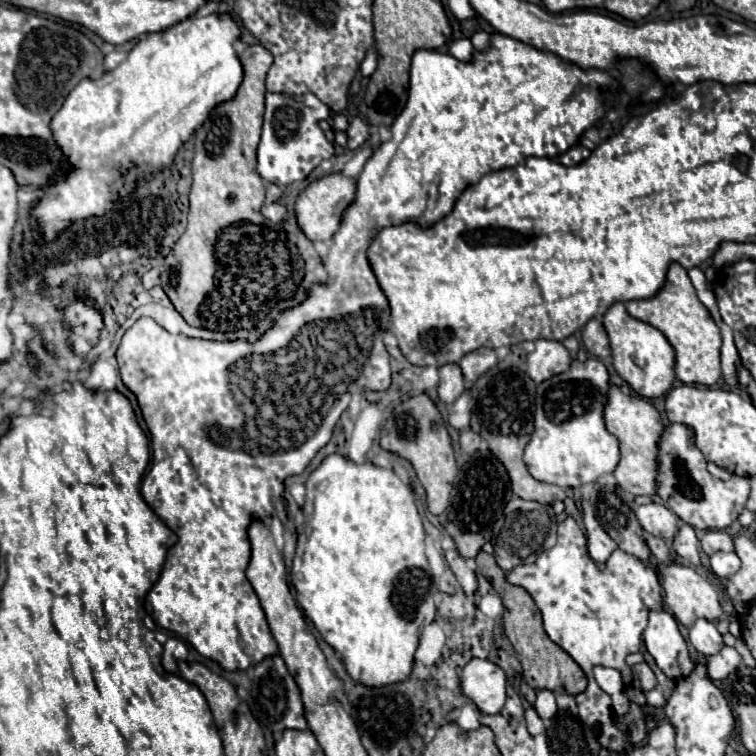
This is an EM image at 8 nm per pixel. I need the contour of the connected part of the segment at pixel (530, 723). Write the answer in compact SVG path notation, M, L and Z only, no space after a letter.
M531 706L529 710L525 710L525 720L527 720L527 728L529 728L529 732L533 734L533 736L537 736L537 734L543 734L545 732L545 726L543 726L543 720L541 720L541 716L537 714L537 710Z

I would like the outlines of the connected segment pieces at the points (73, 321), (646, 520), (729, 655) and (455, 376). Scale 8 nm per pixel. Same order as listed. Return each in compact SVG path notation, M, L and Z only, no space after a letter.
M77 300L63 310L65 322L73 330L73 348L77 354L87 356L87 350L93 348L99 340L99 330L103 318L95 308L93 300Z
M651 502L637 508L637 520L647 534L663 540L673 540L677 534L677 516L659 502Z
M725 646L721 652L713 654L707 658L707 670L709 670L709 678L711 680L723 680L727 678L729 674L737 672L737 668L741 666L743 658L741 654L731 648L731 646Z
M445 364L439 368L439 398L445 404L453 404L465 392L465 380L459 364Z

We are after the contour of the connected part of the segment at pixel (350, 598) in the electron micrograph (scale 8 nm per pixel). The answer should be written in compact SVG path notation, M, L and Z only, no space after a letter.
M329 454L327 458L323 458L323 462L309 474L305 488L307 488L305 504L301 508L303 510L303 530L299 532L297 552L295 552L293 566L291 566L291 582L297 590L299 606L303 608L305 616L315 624L315 628L321 632L325 642L331 644L335 648L335 652L341 654L341 660L343 660L343 664L353 680L357 680L365 686L385 686L385 684L395 684L395 682L407 680L409 672L413 668L413 654L419 646L421 630L423 630L423 626L431 624L435 620L435 614L437 614L437 608L435 608L437 588L435 588L431 572L429 572L429 562L427 562L425 544L423 544L425 530L423 530L423 522L421 522L421 516L417 512L417 506L415 506L411 488L407 484L403 484L401 478L393 470L379 468L371 462L355 464L341 454Z

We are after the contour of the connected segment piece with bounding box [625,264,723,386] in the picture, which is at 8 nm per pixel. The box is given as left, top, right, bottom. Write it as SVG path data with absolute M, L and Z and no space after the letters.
M671 264L667 272L665 286L655 294L653 298L647 300L631 300L625 304L627 312L657 330L661 330L671 346L675 348L675 374L683 384L703 384L703 386L713 386L721 378L721 332L717 324L711 320L711 314L703 304L699 302L695 288L687 276L687 270L679 264Z

